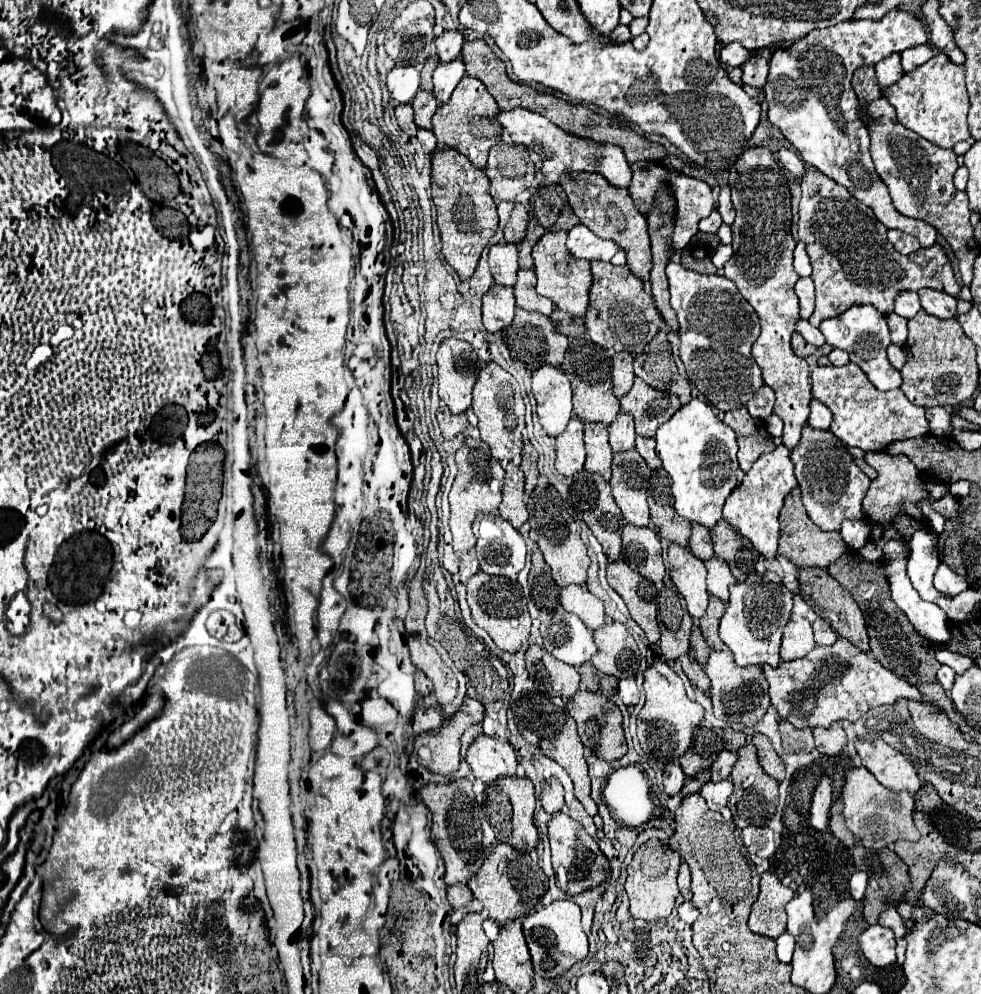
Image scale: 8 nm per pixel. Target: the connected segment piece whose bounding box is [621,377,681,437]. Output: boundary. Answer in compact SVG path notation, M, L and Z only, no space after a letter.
M635 377L631 391L621 399L621 409L635 417L637 435L645 437L653 437L657 429L679 411L679 407L679 397L673 397L673 393L657 391L643 383L639 377Z

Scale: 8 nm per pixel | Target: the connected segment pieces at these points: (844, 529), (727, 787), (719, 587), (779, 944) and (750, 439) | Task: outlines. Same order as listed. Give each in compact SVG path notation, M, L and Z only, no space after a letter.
M847 519L841 523L841 537L845 541L845 545L853 551L861 549L867 541L869 541L869 535L871 535L871 527L869 527L869 521L867 519Z
M709 781L701 787L701 795L707 801L711 811L723 811L727 807L727 797L733 791L731 781Z
M711 557L709 561L705 561L705 567L707 567L709 593L719 597L721 601L727 601L729 599L729 585L735 583L735 577L729 571L729 565L719 557Z
M785 931L783 935L779 935L776 939L776 955L783 961L783 963L789 963L791 961L791 955L793 955L793 945L795 945L795 939L789 937L789 933Z
M745 405L739 409L727 411L723 421L727 421L727 425L737 433L737 443L739 443L737 457L743 471L749 471L763 453L769 453L775 449L775 443L767 433L763 421L753 419Z

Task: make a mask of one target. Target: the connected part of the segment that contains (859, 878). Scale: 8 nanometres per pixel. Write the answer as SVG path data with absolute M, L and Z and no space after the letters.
M855 871L851 881L849 881L849 889L851 889L853 899L861 901L863 895L865 895L865 887L867 887L867 873L865 871Z

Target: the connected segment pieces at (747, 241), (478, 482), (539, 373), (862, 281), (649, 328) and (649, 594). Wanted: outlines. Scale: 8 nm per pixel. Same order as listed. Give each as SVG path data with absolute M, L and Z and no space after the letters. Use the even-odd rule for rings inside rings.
M749 147L729 173L731 199L737 211L733 227L733 257L723 265L723 275L731 279L739 293L759 315L761 335L751 353L761 367L765 385L775 391L775 409L785 423L783 445L793 449L801 439L801 429L809 417L811 379L809 365L791 347L791 335L799 319L799 301L793 291L799 275L793 269L795 239L791 237L791 193L785 169L765 147Z
M467 437L465 443L455 453L459 473L453 481L453 487L449 491L449 503L451 503L451 533L453 533L453 547L457 553L469 551L475 547L475 537L471 533L471 523L477 517L479 511L483 513L497 513L497 507L501 503L501 487L503 487L503 469L499 461L495 461L487 449L487 443L481 439Z
M541 365L531 375L531 391L537 399L537 417L549 435L559 435L571 419L571 383L555 365Z
M809 167L801 179L803 197L799 203L799 239L807 245L813 265L813 281L817 289L817 305L809 323L819 327L823 319L837 317L849 307L871 303L879 313L893 313L893 301L901 291L919 291L931 287L953 297L959 295L951 261L941 245L919 249L913 255L901 255L885 237L887 229L877 221L873 211L857 201L845 187L827 175ZM885 243L885 251L883 251Z
M605 261L591 263L593 285L589 291L589 307L585 313L585 327L595 345L615 351L629 351L633 355L641 353L643 347L655 337L661 327L663 317L653 305L651 291L639 283L627 265L611 265Z
M623 559L607 565L607 581L625 601L631 619L645 631L649 643L659 641L657 625L657 589L643 575L635 573Z

